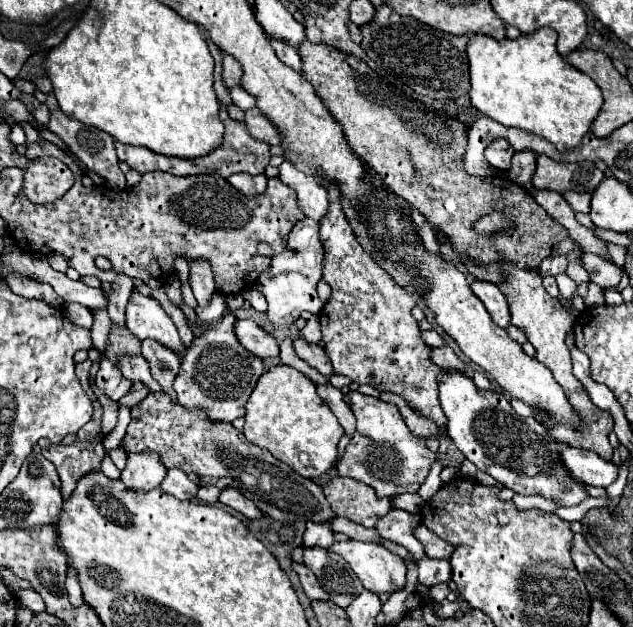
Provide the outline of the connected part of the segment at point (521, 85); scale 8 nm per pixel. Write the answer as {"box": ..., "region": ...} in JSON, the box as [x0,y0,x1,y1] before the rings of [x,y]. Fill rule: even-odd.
{"box":[469,28,603,152],"region":[[[541,28],[537,34],[523,34],[517,40],[495,40],[485,34],[471,36],[469,46],[469,72],[471,72],[471,104],[485,116],[525,132],[533,132],[549,140],[559,152],[573,150],[581,144],[583,136],[589,134],[593,120],[599,116],[603,106],[603,96],[599,86],[585,72],[565,62],[557,52],[557,32],[551,28]]]}

